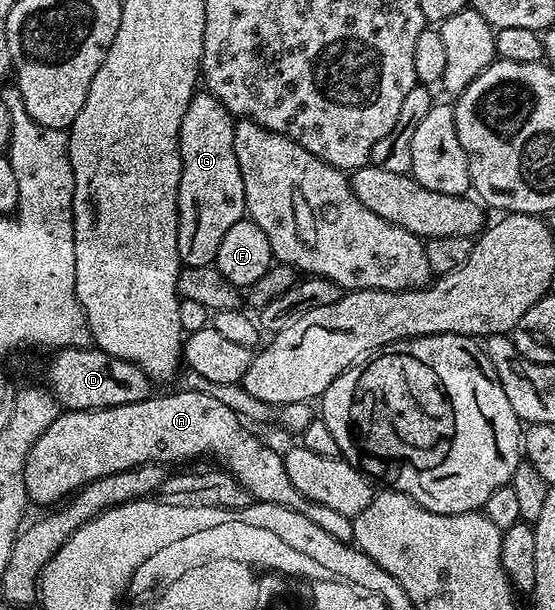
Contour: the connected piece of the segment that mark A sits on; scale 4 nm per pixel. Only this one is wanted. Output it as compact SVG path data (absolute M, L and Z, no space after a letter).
M178 388L175 394L166 394L163 398L151 396L145 398L143 402L133 402L103 410L68 410L59 413L58 419L48 427L44 436L40 436L40 440L36 440L36 444L32 444L28 452L28 460L24 464L26 497L33 505L35 502L38 506L46 506L42 508L50 508L100 476L108 476L112 472L121 470L131 470L132 467L145 462L159 464L190 462L193 458L202 458L207 454L208 457L215 458L218 461L215 463L224 468L226 473L258 502L274 504L286 512L289 510L300 512L300 516L308 516L308 520L312 520L316 528L328 532L328 536L334 536L341 542L353 543L353 517L335 512L330 506L316 504L312 498L305 498L296 488L296 484L292 484L290 474L284 468L283 455L277 454L268 443L261 442L256 435L249 434L242 424L244 425L243 419L215 397L185 388Z

